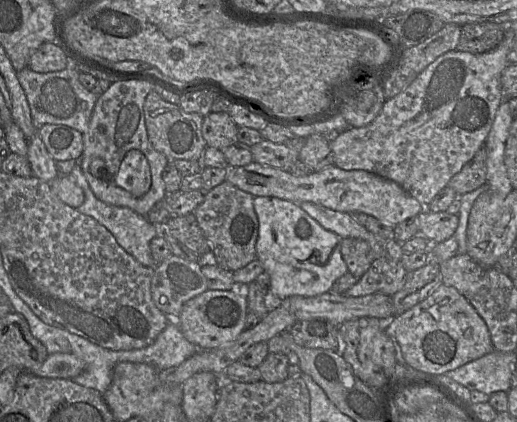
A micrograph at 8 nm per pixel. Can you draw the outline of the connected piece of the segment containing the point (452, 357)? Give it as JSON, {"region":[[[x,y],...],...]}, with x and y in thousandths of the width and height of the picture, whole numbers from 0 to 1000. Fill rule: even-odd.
{"region":[[[859,673],[795,732],[745,763],[745,784],[776,832],[774,858],[824,886],[861,886],[957,829],[934,754],[884,685]]]}

